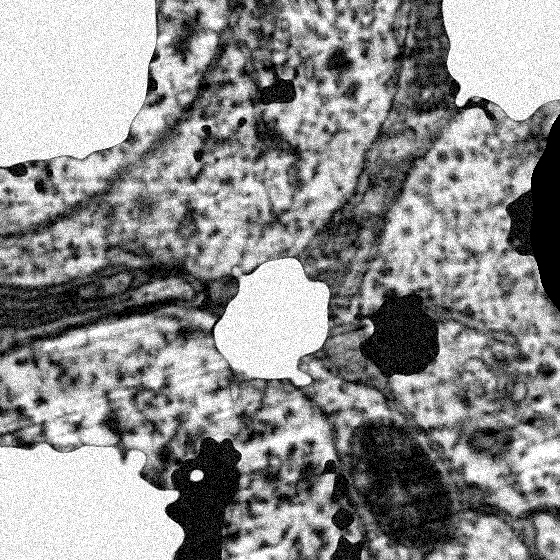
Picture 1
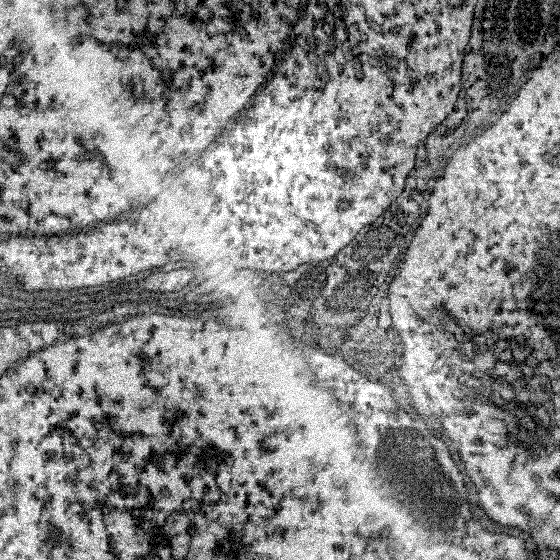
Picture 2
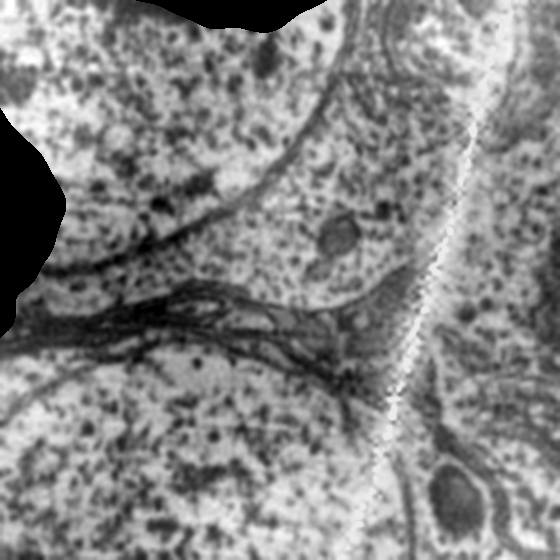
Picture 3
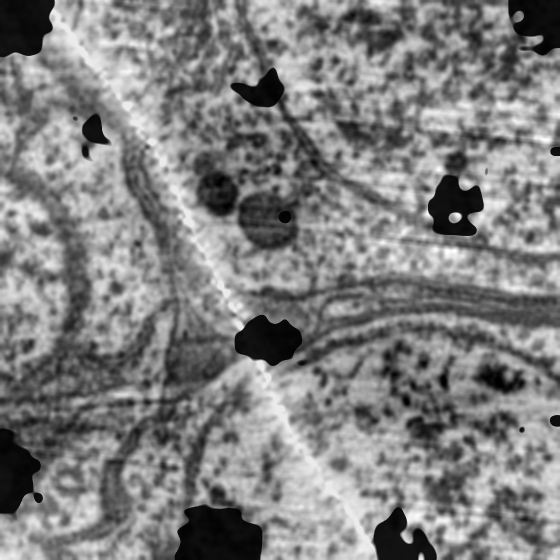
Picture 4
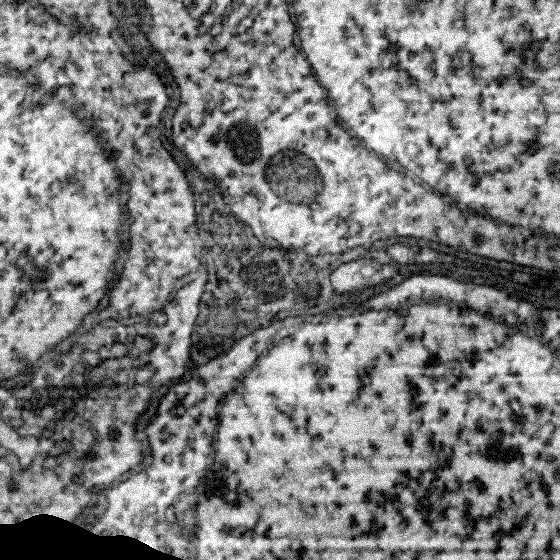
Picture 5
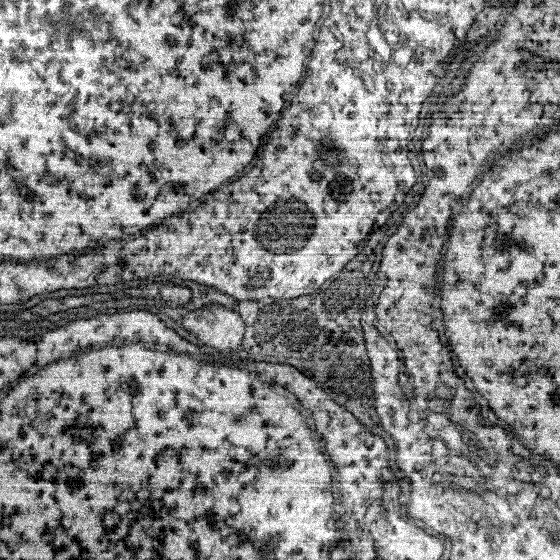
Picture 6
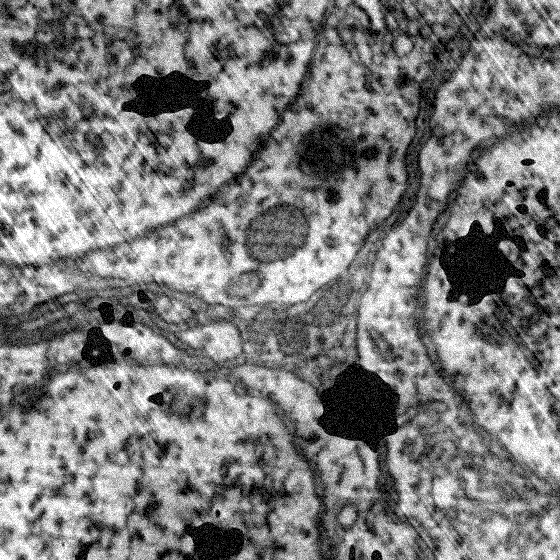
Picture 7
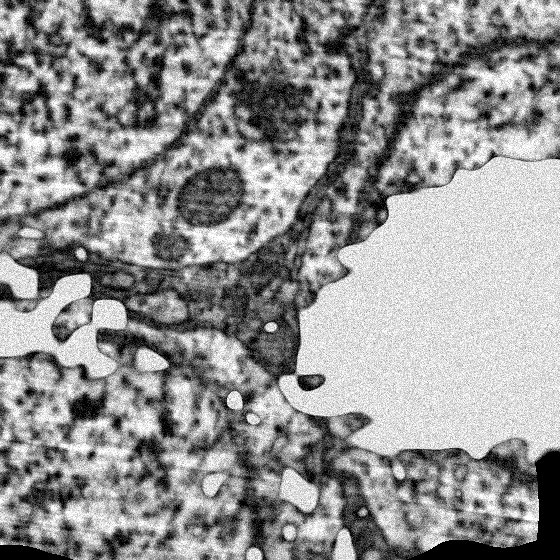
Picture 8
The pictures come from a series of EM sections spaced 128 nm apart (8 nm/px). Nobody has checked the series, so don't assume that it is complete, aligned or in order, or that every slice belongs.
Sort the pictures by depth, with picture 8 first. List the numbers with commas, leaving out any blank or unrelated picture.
8, 7, 6, 5, 4, 3, 2, 1

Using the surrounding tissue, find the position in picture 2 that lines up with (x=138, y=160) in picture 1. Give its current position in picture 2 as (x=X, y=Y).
(x=190, y=141)

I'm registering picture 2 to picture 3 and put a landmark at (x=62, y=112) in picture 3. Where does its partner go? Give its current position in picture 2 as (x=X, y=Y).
(x=36, y=89)

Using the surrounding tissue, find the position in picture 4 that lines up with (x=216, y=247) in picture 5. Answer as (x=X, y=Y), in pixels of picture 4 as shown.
(x=194, y=285)

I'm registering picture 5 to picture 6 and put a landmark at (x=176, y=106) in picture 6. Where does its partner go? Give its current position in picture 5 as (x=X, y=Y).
(x=417, y=74)

